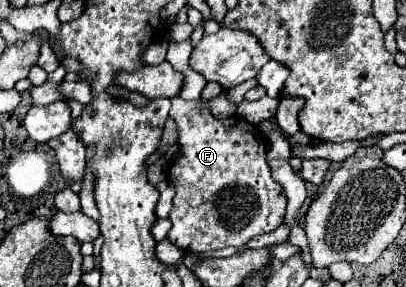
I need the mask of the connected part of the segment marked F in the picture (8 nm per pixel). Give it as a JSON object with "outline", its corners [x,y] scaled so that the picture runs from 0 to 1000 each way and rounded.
{"outline":[[[443,334],[424,341],[419,404],[433,425],[443,509],[438,544],[414,571],[409,592],[419,641],[429,641],[433,655],[429,711],[414,753],[414,767],[424,774],[424,801],[414,808],[419,843],[453,878],[542,871],[557,857],[591,864],[626,822],[680,801],[700,774],[704,676],[700,655],[670,620],[665,578],[655,564],[655,484],[638,446],[591,404],[537,418],[517,397],[517,376],[502,348],[458,355]]]}

